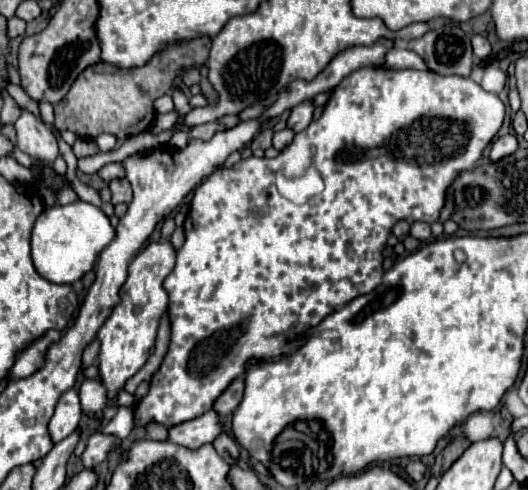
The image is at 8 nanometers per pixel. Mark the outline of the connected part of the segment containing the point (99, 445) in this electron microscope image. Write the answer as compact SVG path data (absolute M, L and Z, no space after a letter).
M92 433L90 439L88 439L88 445L86 445L86 449L84 449L82 457L80 457L80 459L82 459L82 465L84 465L86 469L90 469L90 467L102 463L102 461L108 457L108 451L110 451L112 447L116 447L118 443L120 443L120 439L116 439L116 437L112 437L112 435Z

